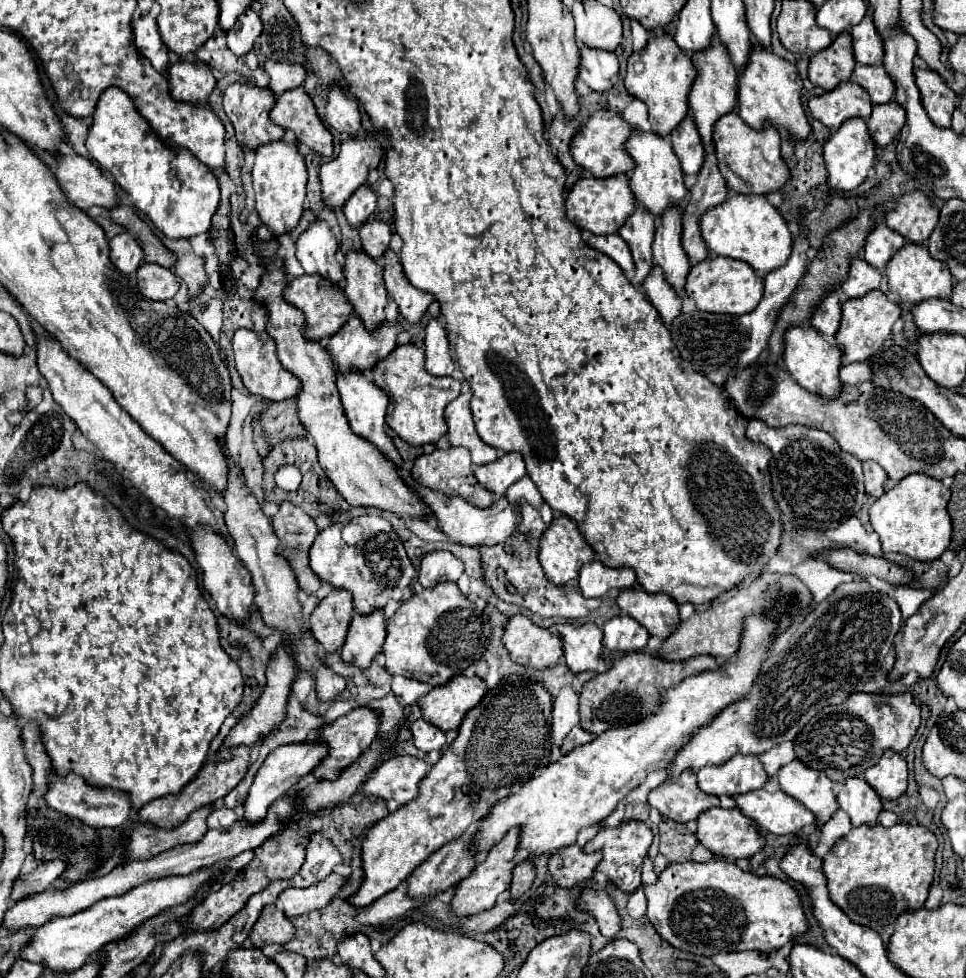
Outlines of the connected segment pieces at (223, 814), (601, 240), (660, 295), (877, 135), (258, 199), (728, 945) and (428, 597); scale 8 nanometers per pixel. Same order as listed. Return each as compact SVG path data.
M217 805L215 811L207 819L207 825L211 829L223 829L223 827L231 827L235 821L237 821L237 815L235 815L233 809L227 809L223 805Z
M611 233L611 235L591 235L587 239L587 245L605 253L607 257L611 257L625 273L635 271L635 263L633 257L629 255L629 247L627 243L621 239L619 233Z
M657 265L651 267L651 271L645 277L645 281L641 283L641 287L643 287L647 299L651 301L651 305L659 311L663 323L669 327L669 323L673 323L673 319L681 313L681 299L673 291L673 287L669 287L669 283L665 283L665 277L661 275L661 269L657 269Z
M895 101L873 105L873 113L867 121L869 133L877 147L889 145L897 137L903 125L905 125L905 109Z
M273 141L255 149L257 159L253 165L253 189L255 189L255 207L263 225L269 227L273 235L283 235L287 229L297 227L303 201L305 201L305 185L307 185L307 167L305 157L299 153L297 143Z
M711 859L705 863L671 863L659 873L655 883L643 885L643 891L647 895L647 917L657 929L657 933L673 947L693 955L711 957L717 953L751 949L757 949L759 953L769 953L773 949L785 947L787 941L809 929L807 919L803 915L801 899L787 881L779 881L771 875L759 877L755 873L747 873L735 863L723 859Z
M433 551L427 553L421 561L421 571L419 571L419 583L423 587L431 587L431 589L423 589L421 593L413 595L409 601L405 601L399 611L387 621L387 639L383 645L383 655L387 659L385 667L391 675L415 675L415 673L423 673L431 679L433 685L443 685L447 683L451 677L461 675L467 667L475 665L487 645L489 645L489 635L491 635L491 623L489 619L483 617L483 613L475 607L473 601L469 601L455 583L449 581L457 581L463 573L463 561L457 559L453 553L449 551Z

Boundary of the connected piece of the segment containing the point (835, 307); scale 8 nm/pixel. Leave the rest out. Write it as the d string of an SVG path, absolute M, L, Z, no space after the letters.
M829 291L813 311L809 325L813 325L819 333L823 333L827 339L833 339L837 329L839 329L839 319L841 319L841 305L839 297L835 291Z

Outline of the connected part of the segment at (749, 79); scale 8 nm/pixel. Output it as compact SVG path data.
M755 43L753 51L749 53L749 63L745 63L745 71L739 73L737 85L739 85L737 87L739 115L749 127L763 129L763 121L769 121L769 123L775 121L797 139L807 139L811 135L811 125L801 107L803 81L801 81L795 65L791 65L783 57L779 57L779 55L771 53L769 49L761 47L759 43Z

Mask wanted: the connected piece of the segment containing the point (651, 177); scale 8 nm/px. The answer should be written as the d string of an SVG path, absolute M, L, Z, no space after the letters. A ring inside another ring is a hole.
M633 129L631 137L625 143L625 149L635 163L631 175L631 191L639 205L649 209L653 215L661 215L669 205L683 205L687 201L689 195L683 185L681 163L677 163L677 155L673 155L669 139L657 137L653 131L645 133L641 129Z

